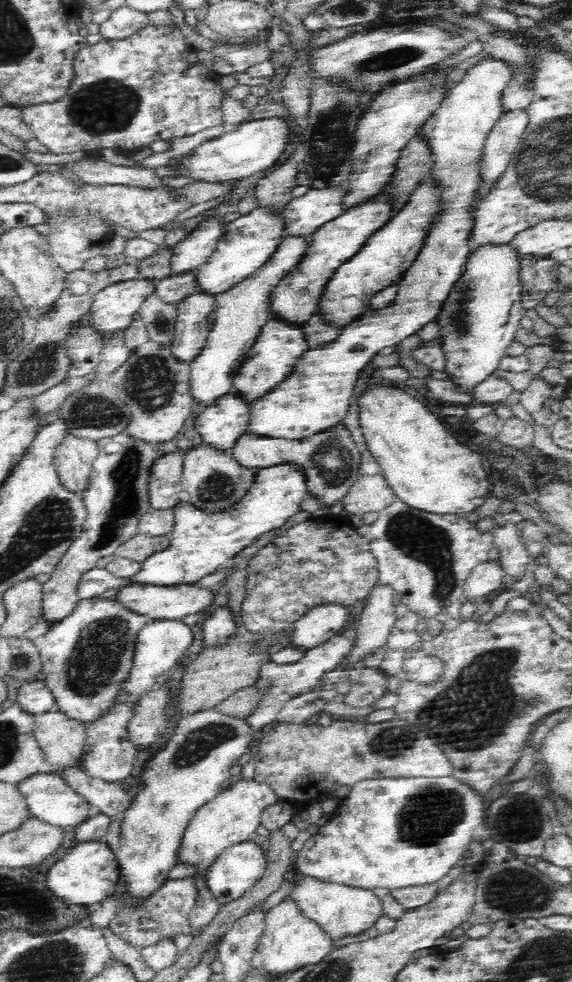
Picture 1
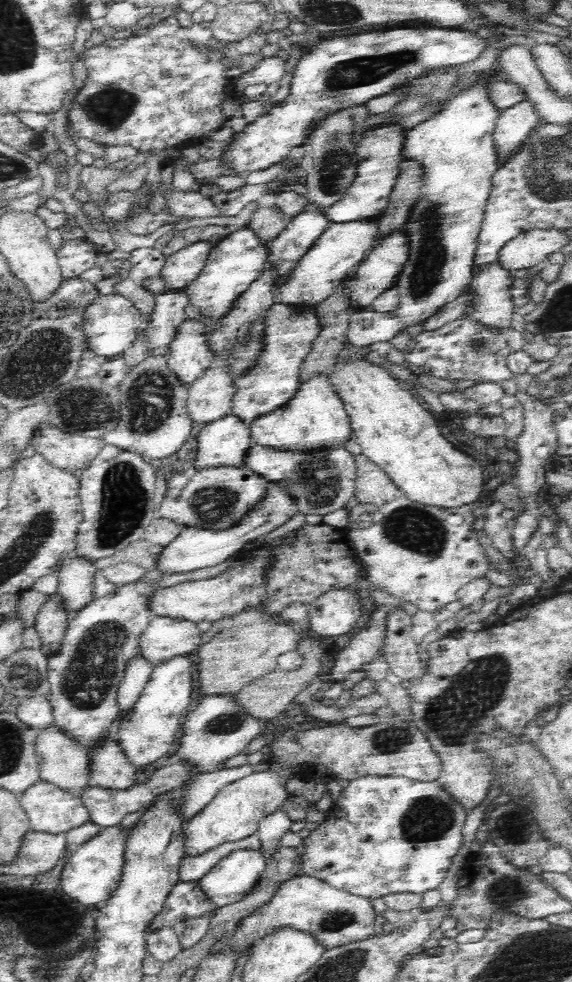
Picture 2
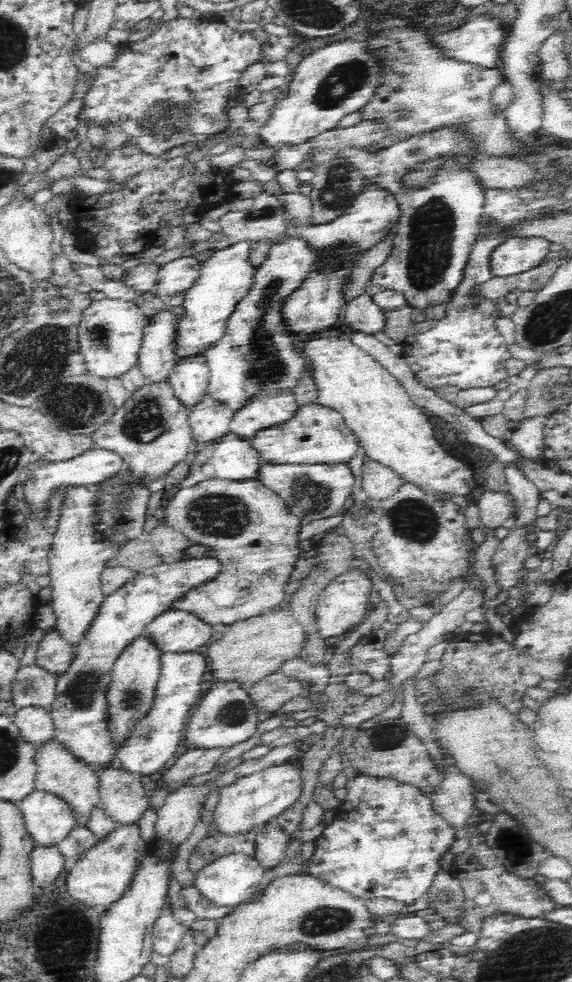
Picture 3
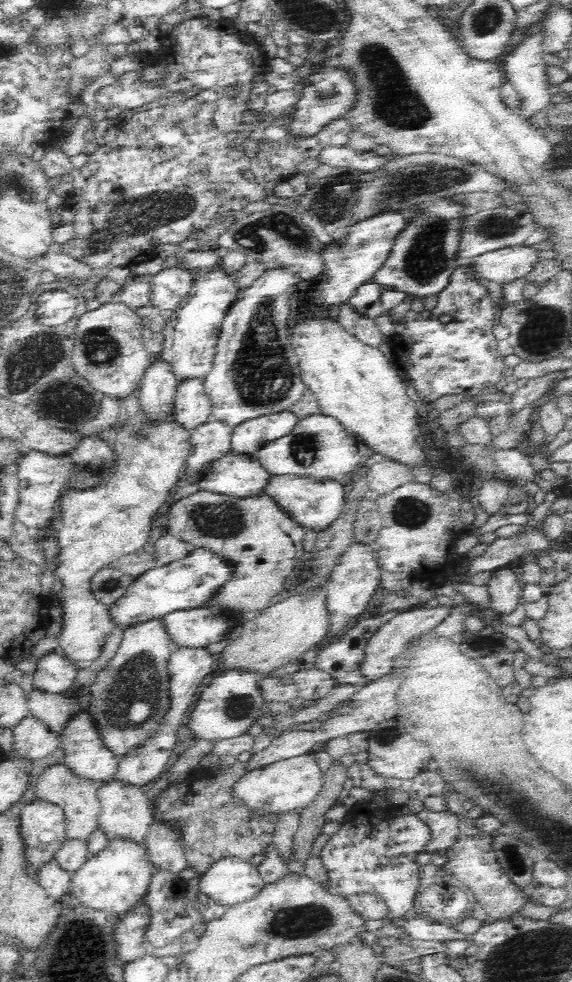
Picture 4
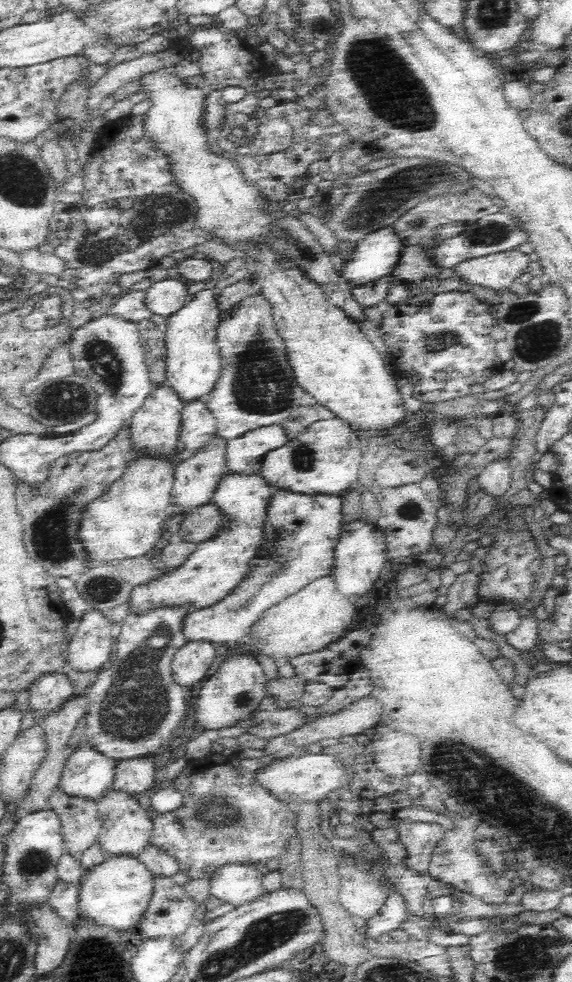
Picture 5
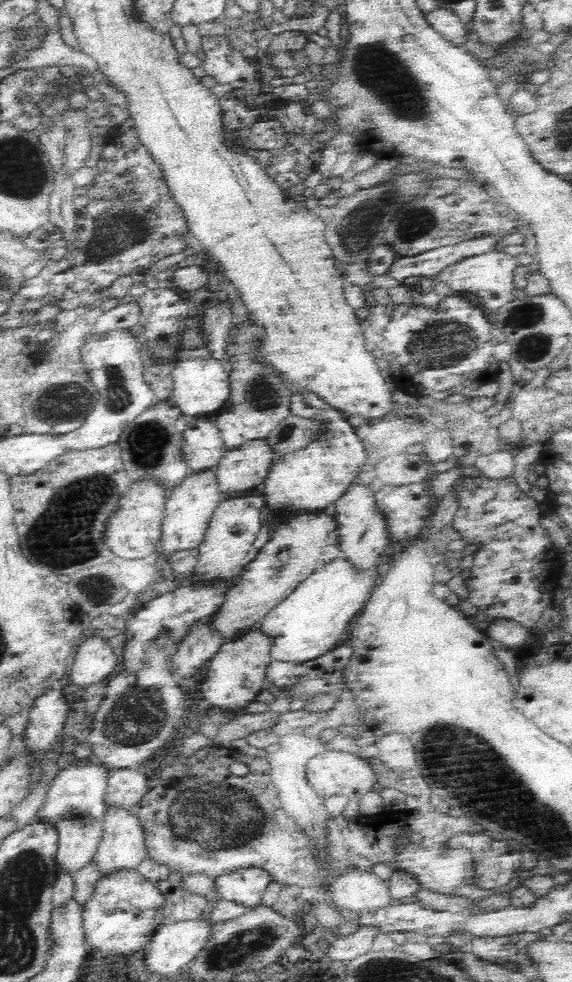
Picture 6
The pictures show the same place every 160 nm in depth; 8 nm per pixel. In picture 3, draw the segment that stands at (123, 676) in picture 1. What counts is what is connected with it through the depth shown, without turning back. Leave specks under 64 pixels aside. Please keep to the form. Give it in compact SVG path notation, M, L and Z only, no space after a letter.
M210 555L191 556L173 563L160 563L152 568L145 568L129 580L118 592L107 596L100 606L98 616L90 628L88 637L76 648L74 652L74 662L68 668L68 672L58 676L56 684L56 700L50 711L55 724L55 734L53 740L57 740L64 748L72 753L80 762L92 767L110 768L115 766L115 756L118 749L113 745L111 734L107 729L108 713L105 697L105 688L111 681L111 668L120 653L130 642L136 640L138 636L145 633L145 628L158 616L167 610L172 609L176 602L188 596L188 592L193 588L208 584L220 574L221 562Z

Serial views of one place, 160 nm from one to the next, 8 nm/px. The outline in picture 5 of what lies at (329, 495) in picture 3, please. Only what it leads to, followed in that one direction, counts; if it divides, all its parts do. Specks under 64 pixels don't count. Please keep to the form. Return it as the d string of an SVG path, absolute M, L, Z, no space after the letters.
M280 491L272 496L268 506L267 524L275 534L271 551L254 560L247 575L220 602L202 609L194 609L184 618L184 636L186 641L210 641L215 644L234 644L246 638L252 626L262 618L264 612L273 605L280 604L288 596L296 594L317 577L333 572L334 550L339 541L343 525L341 496L307 496Z

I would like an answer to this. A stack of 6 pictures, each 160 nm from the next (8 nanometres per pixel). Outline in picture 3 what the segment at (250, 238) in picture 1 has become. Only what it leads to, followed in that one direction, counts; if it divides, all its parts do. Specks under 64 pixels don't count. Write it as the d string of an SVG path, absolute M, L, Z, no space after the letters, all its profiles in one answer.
M238 242L234 246L214 252L208 260L201 264L198 280L192 285L192 288L186 290L185 299L181 304L184 312L182 312L182 316L178 317L176 323L173 347L177 361L190 361L204 355L208 348L212 348L213 344L224 336L228 317L234 312L235 306L242 300L252 284L252 275L255 270L251 264L248 264L250 249L250 242Z

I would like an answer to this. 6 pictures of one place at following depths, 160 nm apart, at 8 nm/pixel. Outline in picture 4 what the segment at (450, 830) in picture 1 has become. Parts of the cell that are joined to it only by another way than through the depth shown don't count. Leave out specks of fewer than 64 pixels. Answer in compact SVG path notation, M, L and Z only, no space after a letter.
M381 791L378 793L380 793L380 796L378 796L374 802L368 802L368 804L357 802L354 808L348 811L345 818L340 821L340 831L334 837L330 837L330 840L323 848L320 856L323 859L326 869L328 870L328 877L330 878L331 885L329 891L334 895L340 896L348 896L348 894L370 893L372 896L382 898L382 900L386 902L386 907L388 907L388 914L386 914L386 918L383 919L383 922L384 924L388 924L390 920L387 918L390 917L392 920L396 920L396 918L402 918L402 916L405 916L406 912L410 911L411 909L417 908L415 898L417 896L416 889L420 882L420 865L418 865L416 858L420 853L424 852L424 846L429 840L429 829L421 820L417 819L417 814L404 812L405 806L383 806L383 804L381 804Z

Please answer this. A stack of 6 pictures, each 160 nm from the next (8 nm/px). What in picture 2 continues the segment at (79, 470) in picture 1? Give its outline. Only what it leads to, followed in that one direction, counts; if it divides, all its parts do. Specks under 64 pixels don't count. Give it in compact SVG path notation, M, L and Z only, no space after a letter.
M46 421L36 425L32 446L53 467L74 472L92 462L105 444L99 438L62 432Z

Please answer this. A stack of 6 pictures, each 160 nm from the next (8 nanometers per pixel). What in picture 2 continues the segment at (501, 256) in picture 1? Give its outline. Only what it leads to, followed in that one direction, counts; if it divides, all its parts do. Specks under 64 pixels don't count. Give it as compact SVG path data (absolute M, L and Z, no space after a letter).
M498 263L492 264L478 274L473 272L470 285L476 293L476 298L464 317L472 317L484 325L501 329L510 326L512 314L516 311L509 293L512 274Z

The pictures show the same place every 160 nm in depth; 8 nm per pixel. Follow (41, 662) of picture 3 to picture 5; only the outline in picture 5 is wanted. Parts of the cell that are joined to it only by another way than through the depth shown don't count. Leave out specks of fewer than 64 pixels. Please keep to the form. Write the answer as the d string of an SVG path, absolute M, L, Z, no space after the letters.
M63 673L48 674L35 681L29 690L29 706L34 712L34 725L42 727L43 721L58 712L73 695L71 680Z

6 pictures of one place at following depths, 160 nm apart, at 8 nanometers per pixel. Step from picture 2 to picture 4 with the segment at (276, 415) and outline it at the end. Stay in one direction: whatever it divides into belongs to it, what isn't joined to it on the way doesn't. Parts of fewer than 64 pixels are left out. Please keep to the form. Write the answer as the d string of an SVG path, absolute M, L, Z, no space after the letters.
M319 414L300 420L291 434L268 442L254 454L256 461L272 476L295 476L300 479L333 480L345 483L361 465L358 440L338 420Z

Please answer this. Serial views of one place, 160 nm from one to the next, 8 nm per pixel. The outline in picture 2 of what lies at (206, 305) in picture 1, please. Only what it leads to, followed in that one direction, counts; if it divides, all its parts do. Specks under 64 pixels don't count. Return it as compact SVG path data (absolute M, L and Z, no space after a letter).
M188 319L178 327L166 365L182 385L190 388L210 369L214 353L207 344L206 324Z

